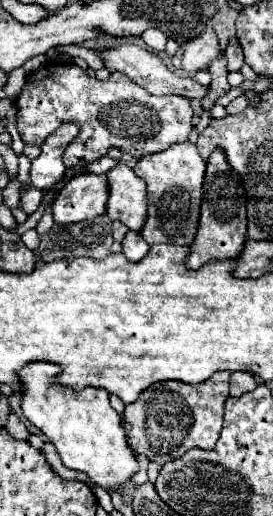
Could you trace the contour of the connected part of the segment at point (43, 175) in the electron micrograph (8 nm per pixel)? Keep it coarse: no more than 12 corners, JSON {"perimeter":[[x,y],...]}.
{"perimeter":[[64,124],[40,146],[32,160],[30,184],[48,190],[66,172],[64,148],[78,126]]}

